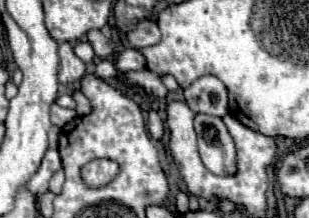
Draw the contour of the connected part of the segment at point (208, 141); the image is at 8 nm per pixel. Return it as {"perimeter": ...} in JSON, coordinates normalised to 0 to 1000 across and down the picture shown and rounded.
{"perimeter":[[[638,528],[631,601],[644,638],[644,702],[657,757],[696,803],[761,803],[767,693],[761,647],[741,619],[728,564],[709,537]]]}

